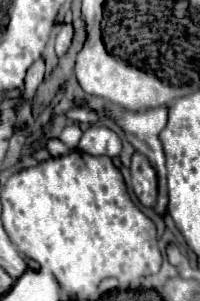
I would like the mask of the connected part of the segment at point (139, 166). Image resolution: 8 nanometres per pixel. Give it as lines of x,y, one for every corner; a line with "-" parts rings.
134,153
130,173
132,173
132,189
138,197
138,201
144,207
154,207
156,205
156,187
158,187
156,171
142,153

